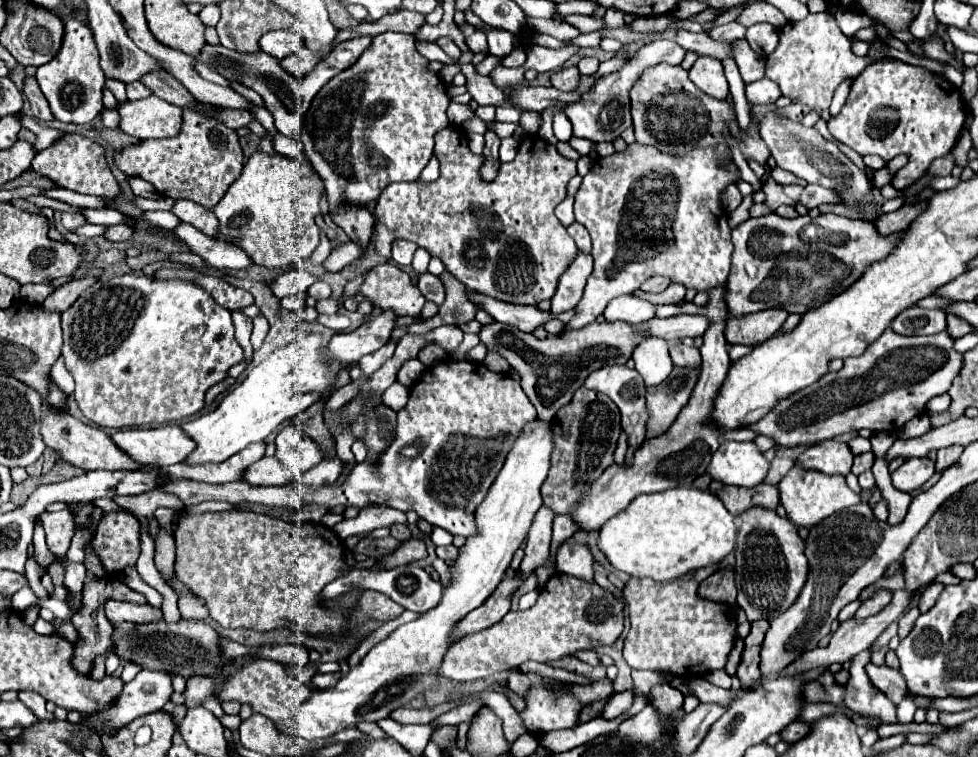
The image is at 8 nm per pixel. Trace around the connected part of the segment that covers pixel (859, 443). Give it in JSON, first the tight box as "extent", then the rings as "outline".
{"extent":[847,437,871,455],"outline":[[[855,437],[855,439],[851,439],[847,445],[851,447],[851,453],[853,453],[853,455],[861,455],[861,453],[871,451],[869,439],[863,439],[863,437]]]}

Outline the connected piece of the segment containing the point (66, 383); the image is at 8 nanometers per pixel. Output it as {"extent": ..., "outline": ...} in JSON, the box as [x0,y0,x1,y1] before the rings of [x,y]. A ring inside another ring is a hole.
{"extent":[51,357,73,395],"outline":[[[59,357],[57,361],[55,361],[55,367],[51,369],[51,377],[55,379],[55,383],[57,383],[57,387],[61,389],[63,387],[63,391],[69,395],[69,393],[73,393],[73,377],[71,377],[71,373],[67,371],[67,367],[65,367],[65,363],[63,363],[63,357]]]}

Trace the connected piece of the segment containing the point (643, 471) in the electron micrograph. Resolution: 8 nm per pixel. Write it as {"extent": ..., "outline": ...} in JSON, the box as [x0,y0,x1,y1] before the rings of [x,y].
{"extent":[573,287,731,531],"outline":[[[715,287],[709,291],[711,301],[705,307],[693,307],[693,303],[683,303],[683,305],[661,305],[657,315],[659,317],[673,317],[679,313],[703,313],[707,317],[711,317],[711,327],[707,331],[707,345],[703,345],[701,351],[701,359],[703,359],[703,367],[701,367],[701,375],[697,381],[697,387],[689,399],[689,403],[683,407],[683,411],[679,413],[677,421],[667,429],[667,433],[647,439],[633,457],[633,463],[629,467],[617,467],[615,463],[611,467],[607,467],[603,471],[603,475],[591,485],[589,493],[579,501],[583,503],[583,509],[577,505],[573,511],[573,519],[583,527],[583,531],[593,531],[603,527],[603,523],[607,519],[611,519],[611,515],[619,513],[623,507],[627,507],[627,503],[631,503],[631,499],[635,499],[637,495],[643,493],[655,493],[655,491],[665,491],[665,489],[675,489],[675,487],[691,487],[693,479],[703,475],[707,471],[707,465],[711,461],[711,455],[717,451],[719,447],[719,431],[715,431],[715,427],[709,421],[709,411],[713,405],[713,399],[719,391],[719,383],[723,383],[727,369],[731,365],[731,359],[727,355],[727,341],[723,335],[725,329],[725,315],[727,315],[727,307],[723,301],[725,289],[723,287]]]}

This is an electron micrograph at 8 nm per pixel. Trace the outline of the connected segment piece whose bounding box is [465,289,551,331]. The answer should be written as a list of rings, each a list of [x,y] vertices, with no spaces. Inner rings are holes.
[[[465,289],[465,295],[475,307],[489,313],[495,321],[515,325],[521,331],[533,331],[539,323],[543,323],[543,321],[547,321],[551,317],[549,311],[539,311],[537,307],[531,307],[531,305],[503,303],[503,301],[491,299],[491,297],[483,295],[483,293],[475,293],[471,289]]]

